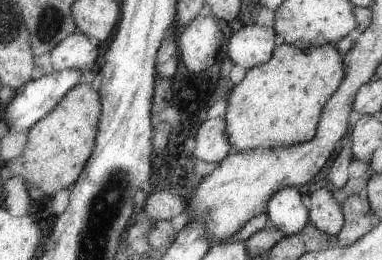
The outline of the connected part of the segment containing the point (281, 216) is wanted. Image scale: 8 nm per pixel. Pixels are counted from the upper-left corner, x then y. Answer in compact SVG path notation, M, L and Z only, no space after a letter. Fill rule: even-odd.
M284 187L269 201L266 214L270 225L281 230L285 236L298 234L310 222L307 207L301 193L293 187Z

